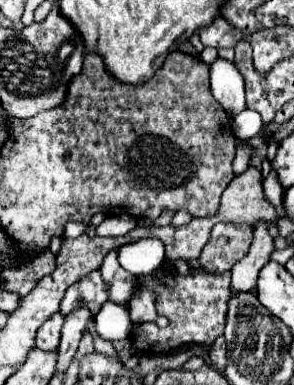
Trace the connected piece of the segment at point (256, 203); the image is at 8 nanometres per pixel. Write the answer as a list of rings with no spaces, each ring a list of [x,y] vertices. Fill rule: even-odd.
[[[248,167],[244,173],[232,179],[232,189],[226,189],[222,195],[220,211],[212,217],[212,221],[226,223],[250,223],[254,225],[260,219],[278,219],[276,207],[266,199],[262,187],[262,171],[258,167]]]

